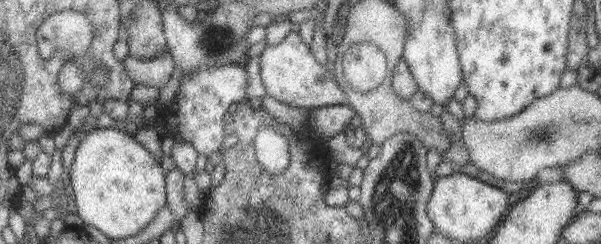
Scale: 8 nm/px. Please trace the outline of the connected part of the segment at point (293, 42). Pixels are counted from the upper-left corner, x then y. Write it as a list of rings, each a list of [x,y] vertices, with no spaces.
[[[289,32],[282,41],[274,45],[264,45],[263,52],[259,55],[259,76],[264,86],[265,95],[289,106],[290,108],[318,108],[342,104],[345,100],[338,88],[337,82],[331,72],[328,72],[324,65],[318,64],[313,58],[312,52],[300,38],[298,33]]]

